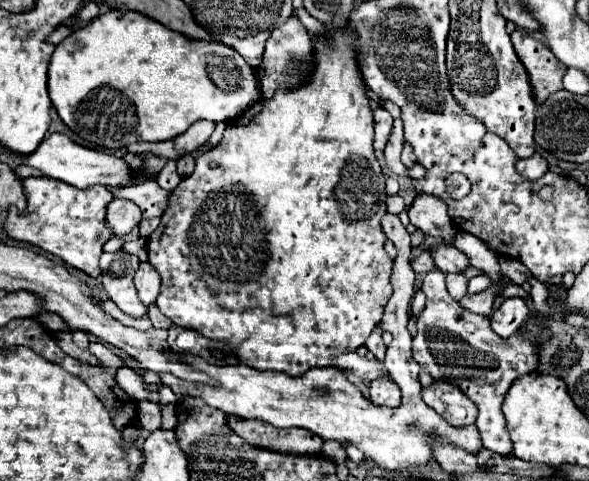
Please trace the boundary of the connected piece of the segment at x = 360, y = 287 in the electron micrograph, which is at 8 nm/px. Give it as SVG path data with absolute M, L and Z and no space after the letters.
M325 25L325 27L329 31L327 37L321 37L321 39L317 35L311 37L313 39L313 71L309 79L301 83L299 87L279 87L271 99L257 101L239 119L233 119L227 123L221 143L209 153L201 155L195 161L195 171L189 177L183 177L181 183L171 191L169 205L165 213L161 215L161 225L153 231L147 245L149 261L161 271L161 293L157 297L157 307L161 309L165 317L169 317L179 327L201 333L207 339L215 339L223 343L229 341L227 345L241 357L241 361L249 363L255 369L281 371L293 377L303 375L311 367L329 367L333 365L329 359L331 355L355 351L357 347L361 347L371 335L371 331L379 325L383 317L383 309L387 301L391 299L391 291L393 291L389 283L393 261L383 249L387 235L383 233L383 227L381 227L381 219L387 213L387 203L385 203L387 175L383 173L375 157L375 149L373 149L375 121L373 121L373 111L369 107L367 85L359 69L357 37L349 25L345 27Z

